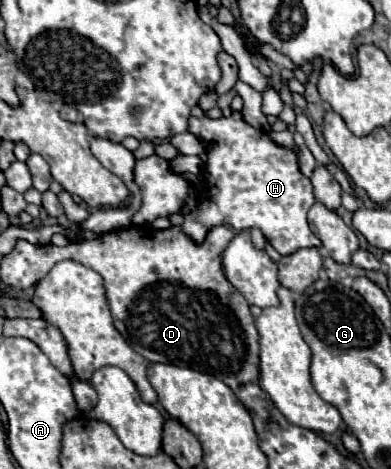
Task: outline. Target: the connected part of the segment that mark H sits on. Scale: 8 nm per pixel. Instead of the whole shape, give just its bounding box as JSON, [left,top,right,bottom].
[183,112,321,256]

